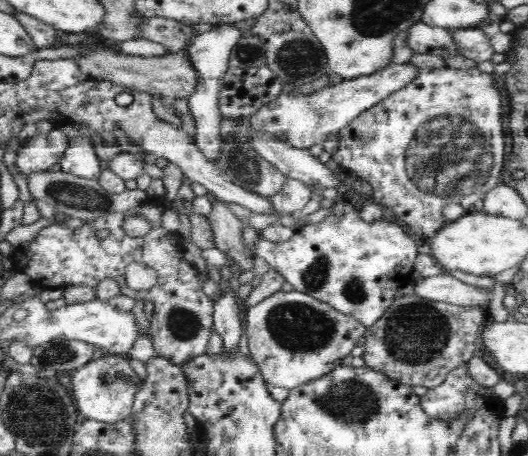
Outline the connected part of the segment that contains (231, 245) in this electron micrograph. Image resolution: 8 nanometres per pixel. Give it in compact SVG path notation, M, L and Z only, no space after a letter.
M213 201L212 211L208 214L214 232L216 247L228 254L241 267L241 270L255 270L253 246L247 246L244 239L245 225L235 217L224 201Z

